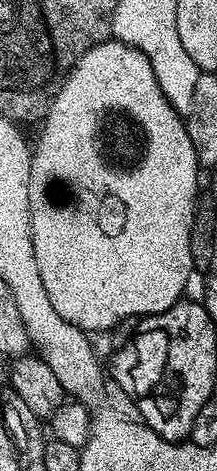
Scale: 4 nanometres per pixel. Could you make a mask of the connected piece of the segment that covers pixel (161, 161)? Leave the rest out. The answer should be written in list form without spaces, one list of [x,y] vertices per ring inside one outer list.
[[[108,40],[89,48],[67,71],[66,78],[55,92],[55,99],[52,100],[47,114],[45,110],[45,117],[41,122],[43,131],[39,134],[39,143],[36,146],[34,143],[33,153],[30,155],[31,171],[27,174],[25,186],[31,209],[31,235],[37,272],[41,272],[41,284],[45,284],[45,292],[53,303],[53,308],[57,308],[57,313],[65,320],[69,320],[69,324],[85,332],[92,332],[91,330],[111,332],[121,322],[139,320],[148,314],[165,312],[173,303],[184,297],[183,289],[186,288],[191,274],[193,275],[191,229],[195,203],[201,193],[199,157],[193,148],[193,140],[187,131],[186,121],[181,117],[180,111],[171,106],[165,92],[162,91],[162,81],[160,75],[153,72],[153,62],[140,50],[126,46],[124,42]]]

